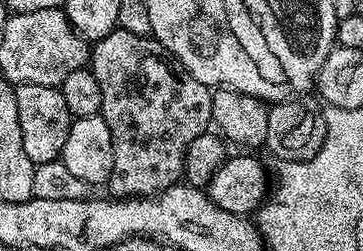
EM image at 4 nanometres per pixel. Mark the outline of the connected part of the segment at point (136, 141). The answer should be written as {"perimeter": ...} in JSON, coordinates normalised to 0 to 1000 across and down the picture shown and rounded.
{"perimeter":[[[336,116],[303,124],[289,147],[259,159],[245,203],[245,275],[278,339],[278,454],[311,546],[303,773],[317,785],[391,785],[433,777],[460,745],[479,745],[504,689],[504,610],[521,562],[584,502],[584,351],[523,299],[416,139],[380,139]]]}

